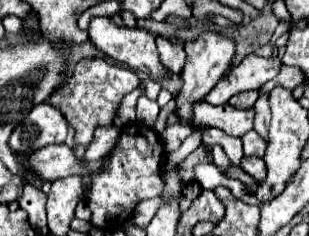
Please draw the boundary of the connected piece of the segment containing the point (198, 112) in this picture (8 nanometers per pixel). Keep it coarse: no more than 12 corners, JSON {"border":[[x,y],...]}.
{"border":[[192,105],[192,127],[218,127],[242,137],[254,111],[232,105]]}

